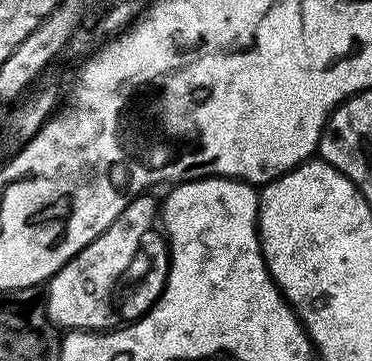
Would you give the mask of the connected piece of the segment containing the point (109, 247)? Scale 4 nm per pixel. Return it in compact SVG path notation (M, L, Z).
M150 195L135 197L106 228L105 236L88 243L78 256L57 269L44 289L44 304L50 322L62 331L109 330L115 324L114 292L122 285L123 299L130 300L134 273L150 288L146 293L147 302L157 301L166 286L166 276L170 274L168 246L156 228L159 217L157 200L154 202Z

